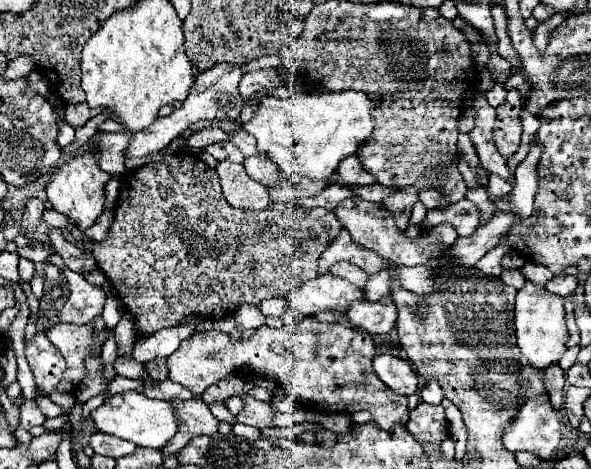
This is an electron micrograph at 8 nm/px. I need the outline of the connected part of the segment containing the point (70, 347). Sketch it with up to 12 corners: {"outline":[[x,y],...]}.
{"outline":[[55,324],[47,338],[67,360],[57,392],[75,392],[83,360],[99,354],[105,334],[93,326]]}

